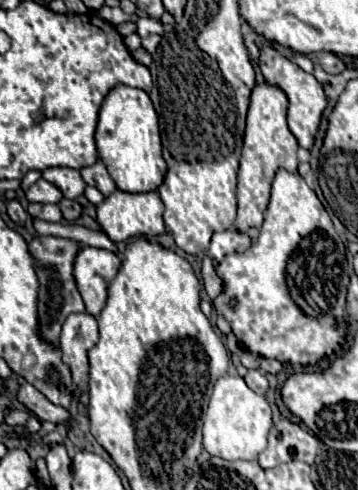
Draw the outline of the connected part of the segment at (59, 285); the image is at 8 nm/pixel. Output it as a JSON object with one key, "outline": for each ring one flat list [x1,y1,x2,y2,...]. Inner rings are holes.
{"outline":[[36,236,28,246,30,246,30,254,34,256,34,268,36,268,38,282,40,282,40,292,38,292,40,334,42,334,42,338,58,344,60,328,62,328,66,316,72,312,84,312,84,302,80,298,80,292,78,292,78,288,74,284,74,276,72,276,74,256,80,246,72,240,56,238,56,236]]}

